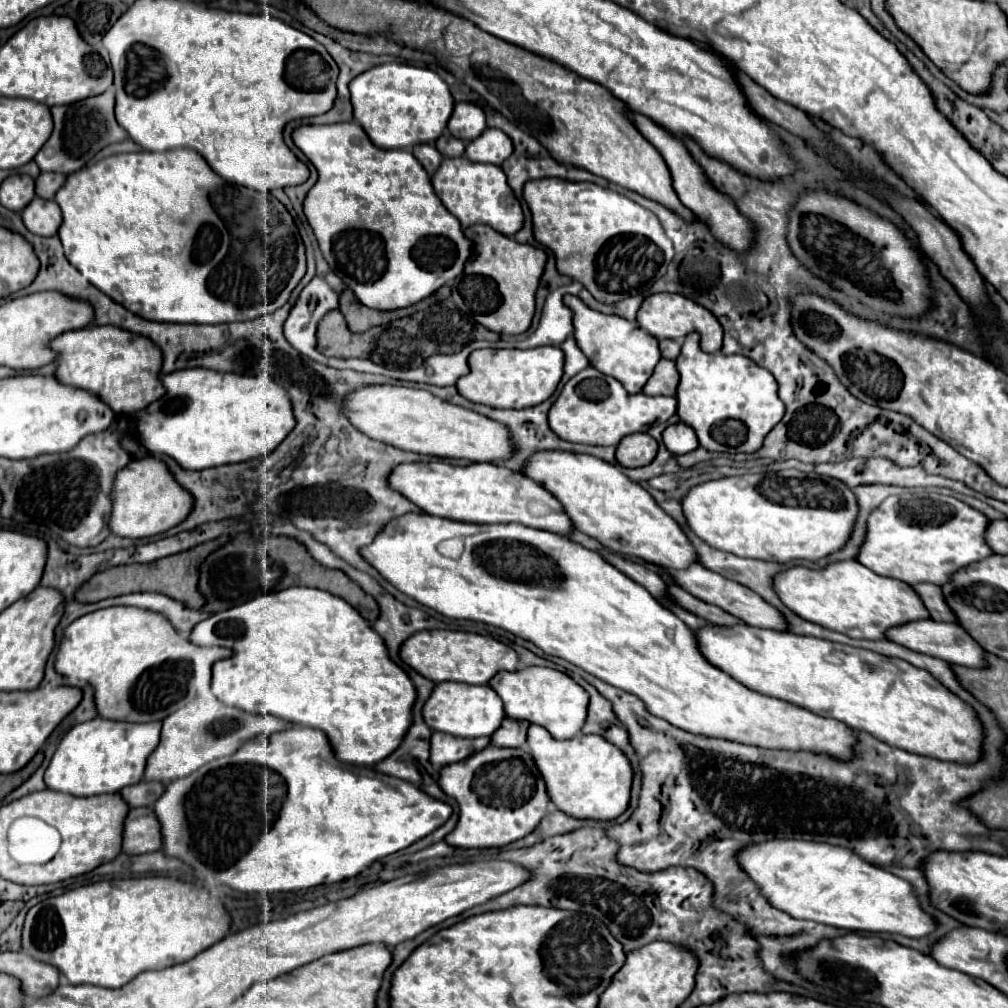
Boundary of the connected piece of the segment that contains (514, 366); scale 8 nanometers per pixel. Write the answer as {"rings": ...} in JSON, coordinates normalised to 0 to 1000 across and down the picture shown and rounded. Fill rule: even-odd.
{"rings":[[[556,344],[534,346],[474,346],[466,352],[466,370],[454,376],[452,384],[458,394],[468,400],[478,400],[494,406],[530,404],[552,388],[558,376],[560,350]]]}

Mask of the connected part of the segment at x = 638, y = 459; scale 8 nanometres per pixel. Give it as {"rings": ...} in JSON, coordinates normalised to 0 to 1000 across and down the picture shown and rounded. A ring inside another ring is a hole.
{"rings":[[[629,430],[621,432],[613,441],[611,455],[617,463],[639,463],[647,459],[653,449],[653,439],[643,430]]]}

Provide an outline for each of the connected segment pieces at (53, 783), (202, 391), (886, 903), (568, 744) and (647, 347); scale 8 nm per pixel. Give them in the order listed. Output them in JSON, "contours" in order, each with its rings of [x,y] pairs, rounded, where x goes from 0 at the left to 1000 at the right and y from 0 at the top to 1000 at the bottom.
{"contours":[[[[101,711],[71,721],[60,735],[46,763],[44,775],[48,783],[75,791],[89,791],[117,787],[121,781],[135,779],[141,773],[149,745],[157,739],[159,721],[161,717],[117,717]]],[[[185,366],[163,372],[161,380],[165,384],[165,392],[133,412],[137,416],[135,430],[139,434],[139,439],[149,449],[169,451],[183,465],[206,465],[246,457],[250,453],[264,453],[284,436],[284,430],[288,430],[294,424],[294,414],[286,388],[280,382],[272,380],[272,376],[264,370],[220,372],[218,368]]],[[[760,834],[732,846],[736,862],[754,878],[756,888],[788,912],[804,912],[841,924],[891,926],[903,932],[921,930],[931,914],[913,900],[907,880],[887,866],[869,860],[837,840],[810,834]]],[[[526,719],[524,739],[536,769],[542,775],[546,793],[562,809],[573,813],[607,814],[623,803],[629,771],[627,759],[617,743],[597,733],[597,729],[573,727],[565,735],[552,735],[540,721]]],[[[562,293],[560,301],[569,311],[569,334],[577,350],[583,354],[585,362],[599,372],[607,372],[609,376],[613,376],[623,390],[635,390],[645,376],[651,360],[655,358],[651,334],[613,313],[599,313],[585,307],[569,293]]]]}

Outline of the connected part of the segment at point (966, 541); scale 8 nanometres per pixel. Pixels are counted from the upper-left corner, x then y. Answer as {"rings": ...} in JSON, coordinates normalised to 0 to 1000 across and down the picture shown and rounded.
{"rings":[[[901,487],[881,493],[865,507],[851,557],[877,572],[893,574],[903,580],[927,578],[935,582],[954,563],[986,549],[978,539],[980,521],[982,515],[976,509],[952,495],[923,487]]]}

